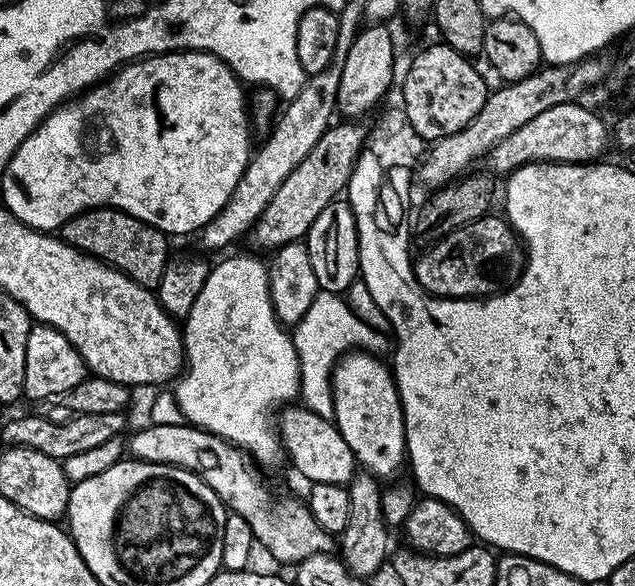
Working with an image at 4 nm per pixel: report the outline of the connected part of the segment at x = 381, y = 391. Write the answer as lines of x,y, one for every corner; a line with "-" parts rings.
365,352
347,354
338,361
333,370
333,423
337,425
339,434
343,434
343,442
351,446
353,459
369,475
385,482
388,476
396,474
407,460
405,451
405,419
401,409
401,399
397,393
397,383
388,363
385,364
376,355

